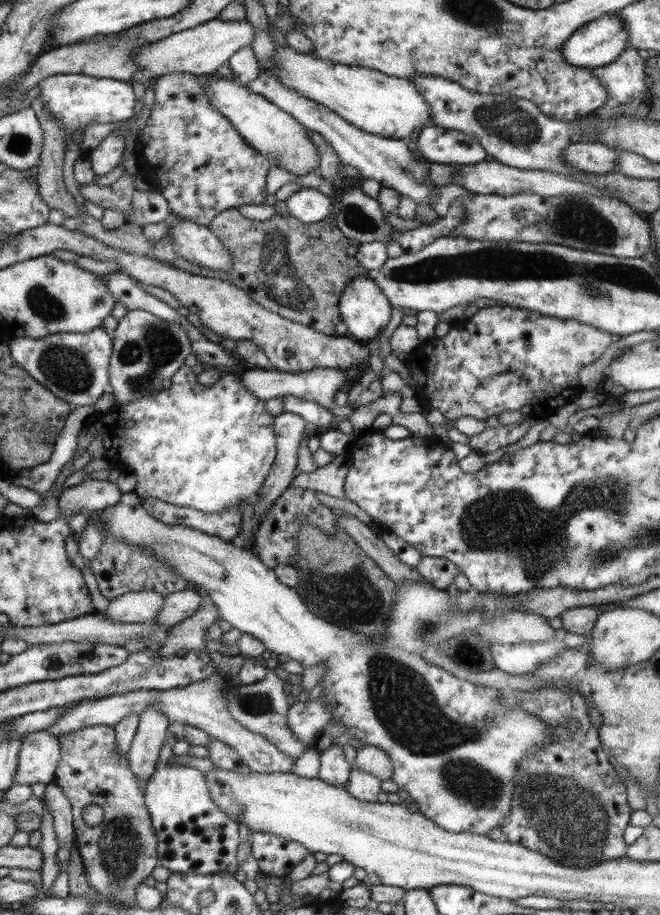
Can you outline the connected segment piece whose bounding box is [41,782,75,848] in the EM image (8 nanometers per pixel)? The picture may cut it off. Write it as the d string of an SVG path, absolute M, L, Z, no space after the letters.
M51 782L45 786L45 796L41 802L47 804L53 816L53 830L55 830L57 842L71 848L75 832L73 832L73 812L71 812L69 798L63 794L63 790L55 782Z

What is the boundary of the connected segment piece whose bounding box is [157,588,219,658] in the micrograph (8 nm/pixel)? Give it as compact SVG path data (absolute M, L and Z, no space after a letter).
M195 590L199 596L203 596L203 604L199 608L199 612L195 612L193 616L189 616L187 620L183 620L181 624L177 624L175 628L171 628L167 632L167 640L165 644L161 644L161 650L157 652L159 658L171 658L175 656L175 652L179 652L181 648L185 650L205 650L203 646L203 636L207 632L207 628L213 624L215 618L219 618L217 606L211 602L211 598L205 594L205 590Z

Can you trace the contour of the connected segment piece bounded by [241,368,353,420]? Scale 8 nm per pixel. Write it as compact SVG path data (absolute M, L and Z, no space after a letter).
M257 368L257 370L249 370L249 372L241 372L241 380L243 380L245 388L261 402L267 402L271 398L293 396L293 398L299 398L299 400L305 400L305 402L313 402L313 404L319 404L319 406L327 408L333 414L333 418L337 418L337 420L345 420L353 412L351 408L337 408L333 404L335 392L345 390L349 386L349 382L351 382L337 368L313 368L313 370L307 370L307 372L297 372L297 374Z

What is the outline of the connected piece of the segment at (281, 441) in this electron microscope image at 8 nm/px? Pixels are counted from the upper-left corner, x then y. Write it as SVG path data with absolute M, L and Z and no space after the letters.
M283 412L273 418L273 432L277 436L277 458L273 462L273 468L269 470L269 476L265 478L265 484L261 484L261 498L253 516L253 520L257 522L289 488L291 480L297 474L297 450L301 446L303 434L307 434L305 420L297 414Z

